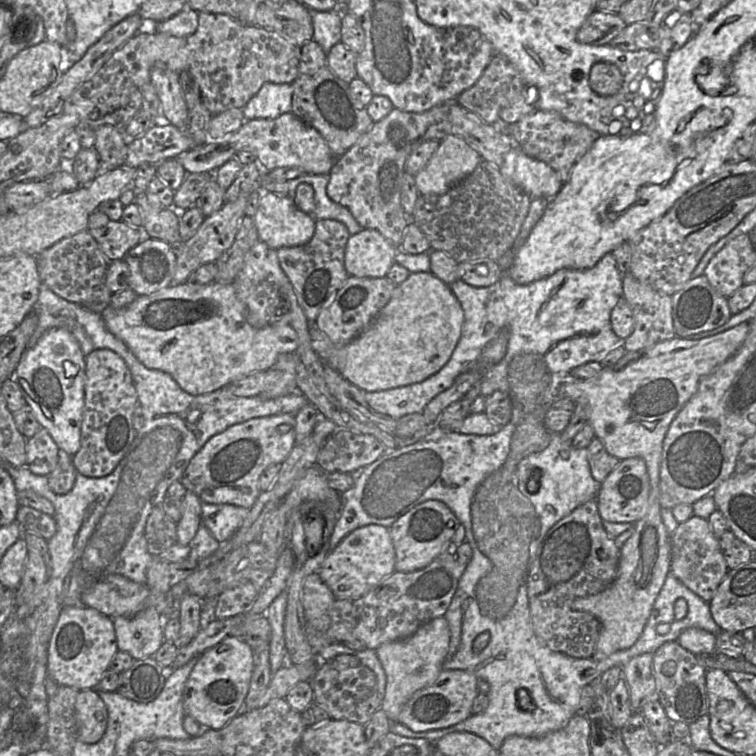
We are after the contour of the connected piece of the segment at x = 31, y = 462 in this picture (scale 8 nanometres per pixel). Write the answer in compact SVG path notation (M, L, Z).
M44 427L26 440L26 467L35 475L47 476L58 463L59 447Z

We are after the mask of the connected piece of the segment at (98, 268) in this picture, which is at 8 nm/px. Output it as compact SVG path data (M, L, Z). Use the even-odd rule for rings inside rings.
M88 230L66 237L34 257L41 281L67 301L77 304L91 301L94 291L105 283L108 259Z

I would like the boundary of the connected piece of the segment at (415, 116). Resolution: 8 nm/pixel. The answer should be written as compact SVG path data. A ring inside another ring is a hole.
M449 103L422 113L394 108L343 155L335 158L327 186L329 198L346 207L363 229L379 231L397 250L401 249L404 231L409 223L402 203L402 182L407 159L415 146L423 141L441 141L450 134Z

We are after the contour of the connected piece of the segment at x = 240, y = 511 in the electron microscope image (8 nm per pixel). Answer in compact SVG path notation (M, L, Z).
M202 501L202 524L219 542L228 540L241 526L250 509L231 504L212 504Z

